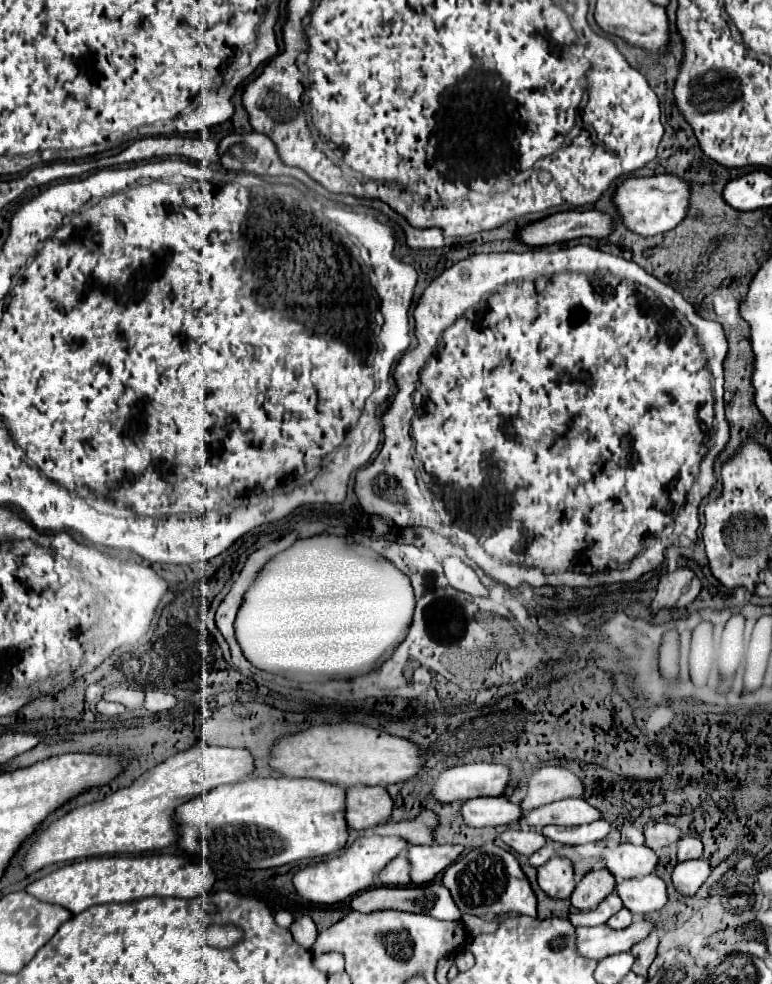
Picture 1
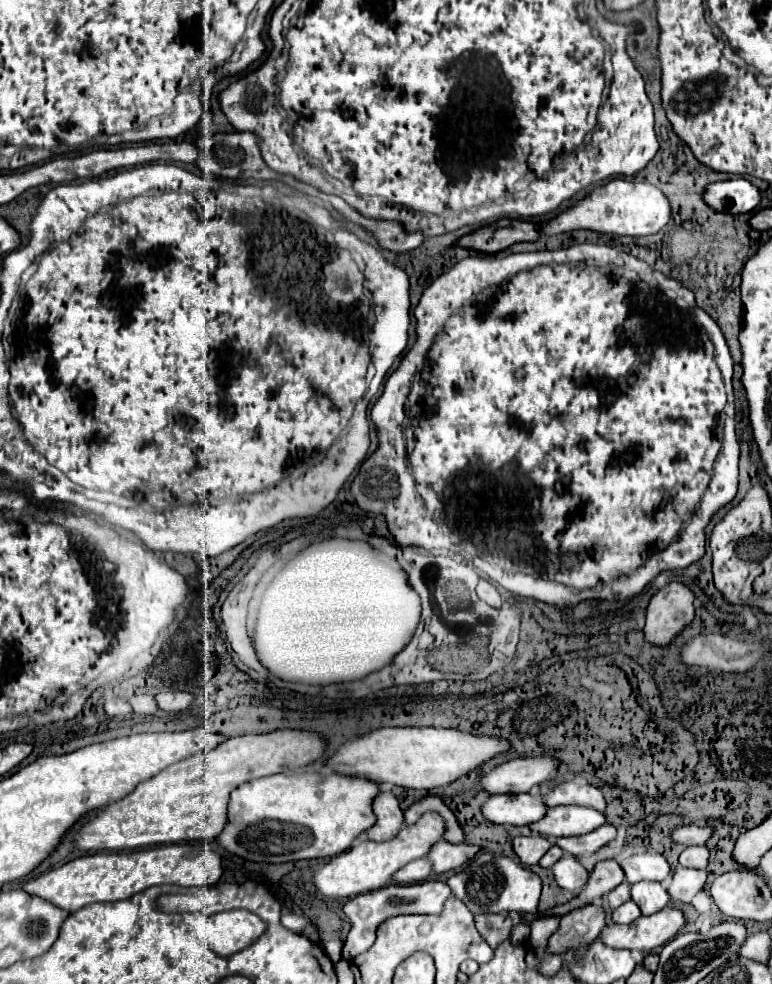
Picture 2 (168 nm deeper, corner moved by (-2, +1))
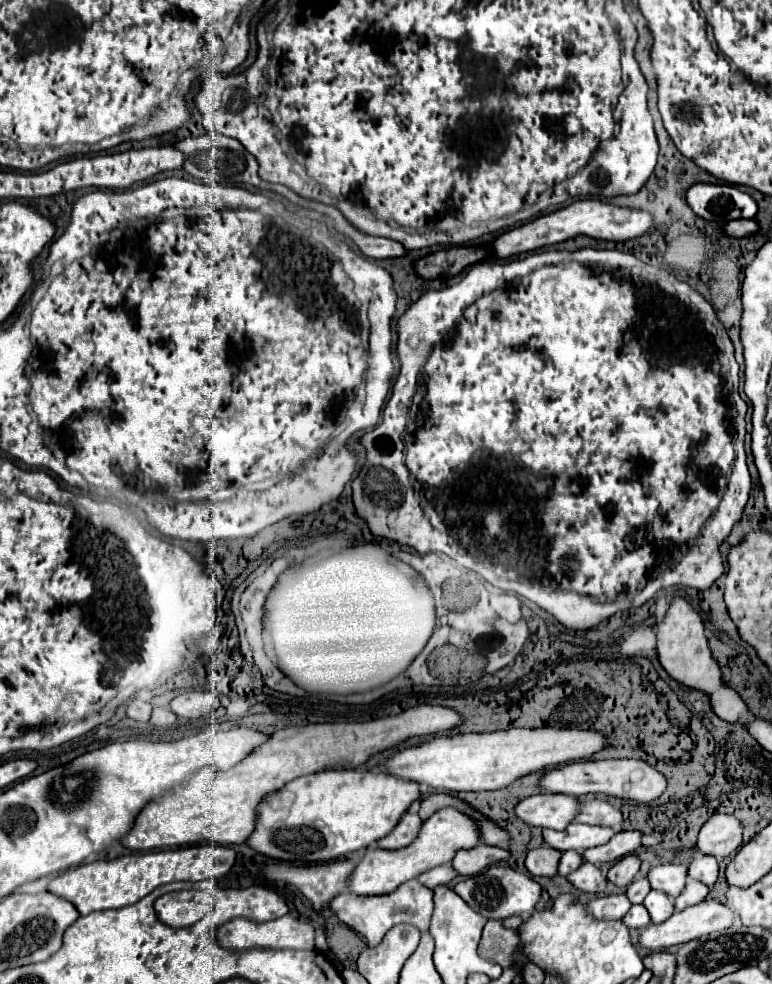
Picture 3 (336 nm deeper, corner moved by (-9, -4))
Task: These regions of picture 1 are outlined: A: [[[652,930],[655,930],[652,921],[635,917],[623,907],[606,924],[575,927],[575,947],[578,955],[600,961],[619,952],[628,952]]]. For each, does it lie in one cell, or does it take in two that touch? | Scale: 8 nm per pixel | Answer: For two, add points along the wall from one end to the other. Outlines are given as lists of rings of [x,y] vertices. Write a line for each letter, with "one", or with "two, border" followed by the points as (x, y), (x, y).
A: two, border (635, 917), (630, 925), (621, 929), (613, 929), (606, 925)

